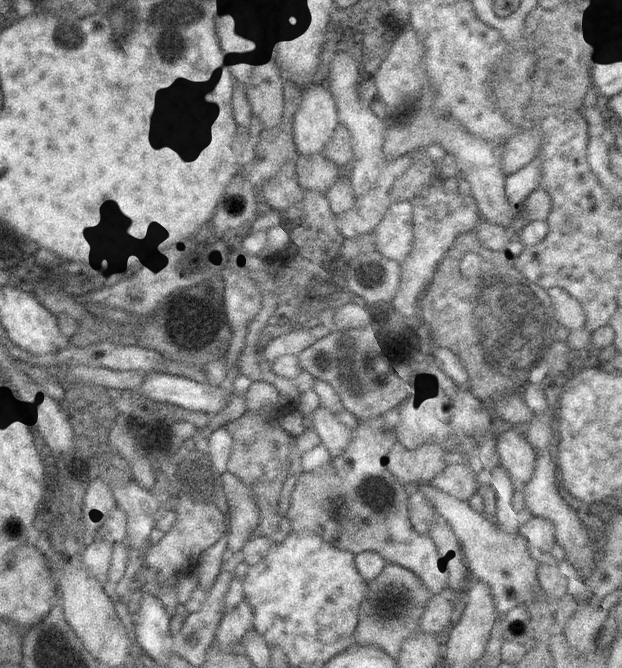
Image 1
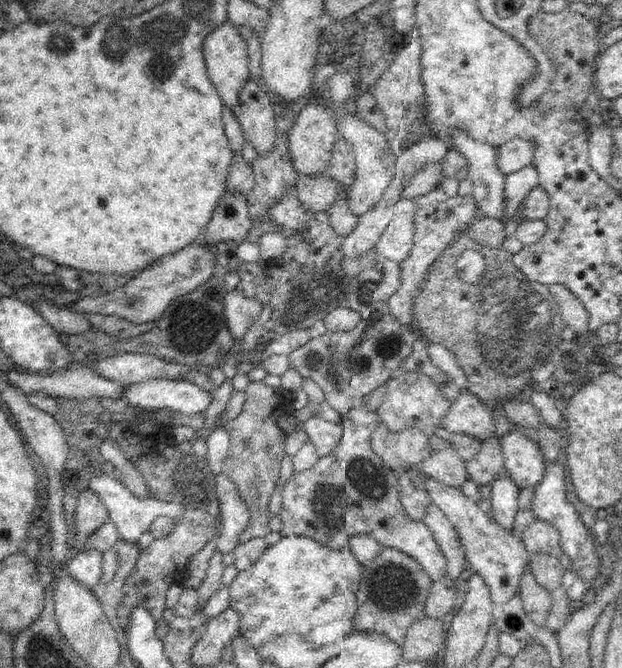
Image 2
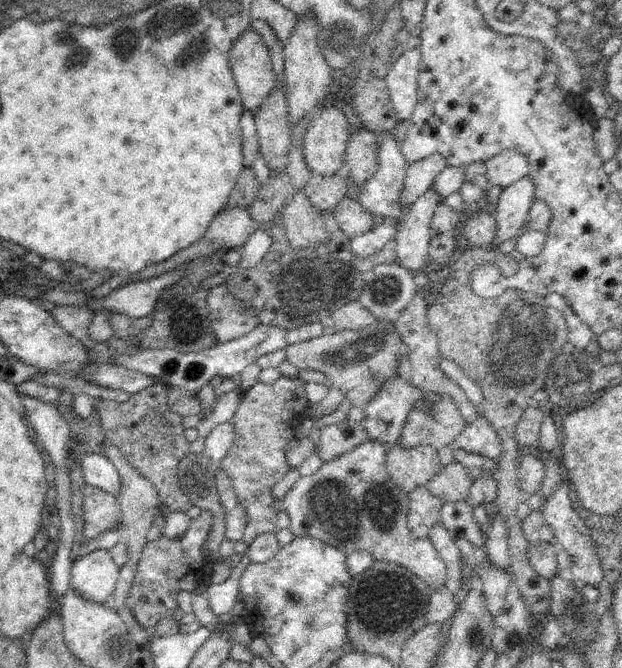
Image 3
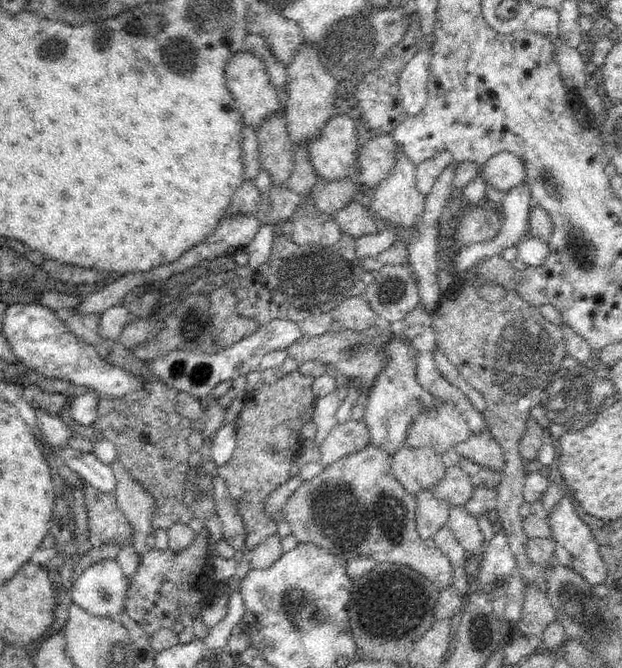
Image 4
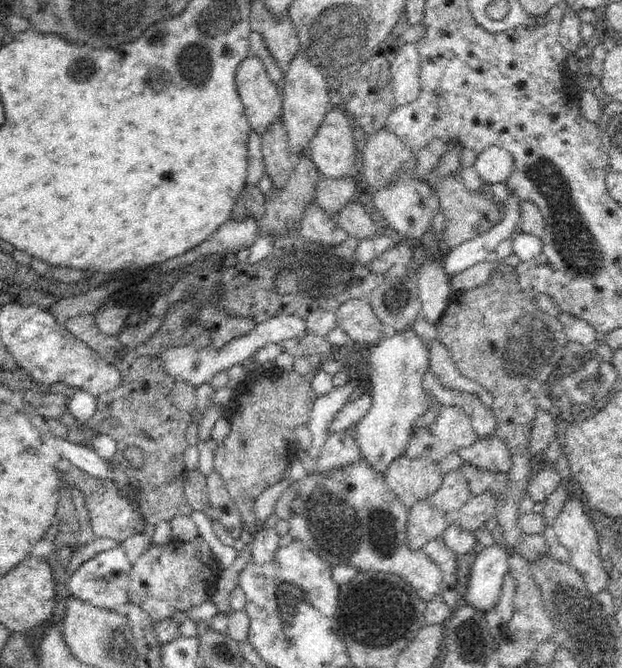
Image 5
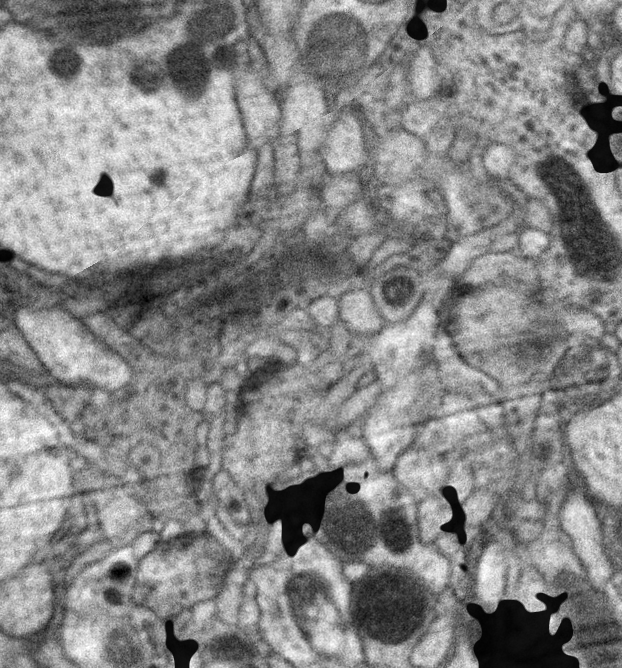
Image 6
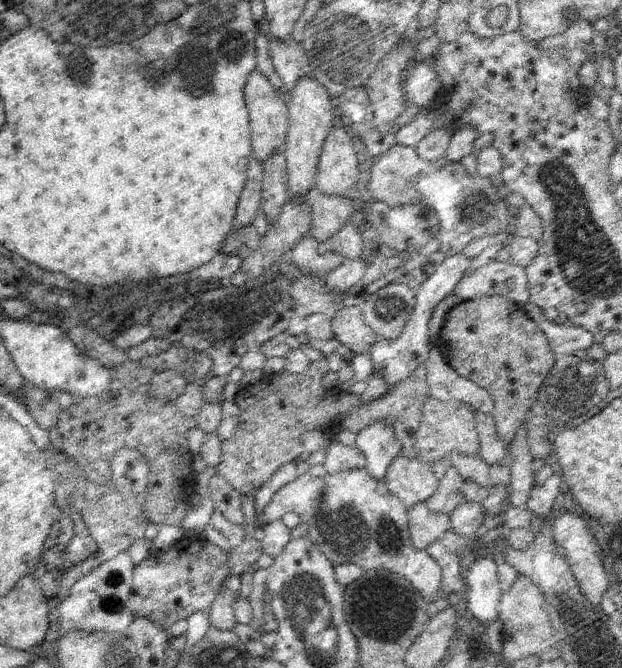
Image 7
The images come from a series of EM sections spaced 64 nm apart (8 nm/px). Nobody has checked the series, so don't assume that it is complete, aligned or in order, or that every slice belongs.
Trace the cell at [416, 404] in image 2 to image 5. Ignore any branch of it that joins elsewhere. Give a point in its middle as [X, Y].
[453, 431]

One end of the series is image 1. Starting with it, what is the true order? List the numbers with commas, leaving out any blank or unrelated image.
1, 2, 3, 4, 5, 6, 7

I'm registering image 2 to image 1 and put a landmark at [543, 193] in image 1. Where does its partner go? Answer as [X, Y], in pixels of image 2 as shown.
[543, 190]

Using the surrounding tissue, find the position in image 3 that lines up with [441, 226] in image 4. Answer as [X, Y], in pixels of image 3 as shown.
[437, 225]

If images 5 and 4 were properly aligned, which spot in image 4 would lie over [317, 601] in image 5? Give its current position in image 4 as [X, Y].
[326, 601]

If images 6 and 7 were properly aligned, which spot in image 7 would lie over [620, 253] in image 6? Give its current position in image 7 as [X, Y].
[610, 259]

